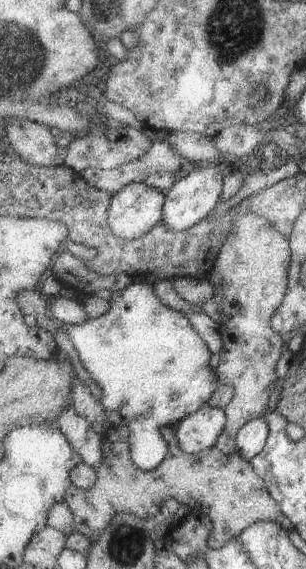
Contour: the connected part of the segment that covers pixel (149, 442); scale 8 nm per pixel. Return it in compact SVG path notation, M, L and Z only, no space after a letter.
M135 281L130 287L113 293L112 309L106 315L83 324L62 326L79 352L92 380L101 387L102 404L106 407L110 421L132 430L129 441L133 459L146 471L160 468L168 459L170 444L163 437L162 429L180 424L183 419L204 409L221 386L217 369L210 367L214 353L210 351L208 343L190 323L187 313L163 305L154 290L152 284Z

